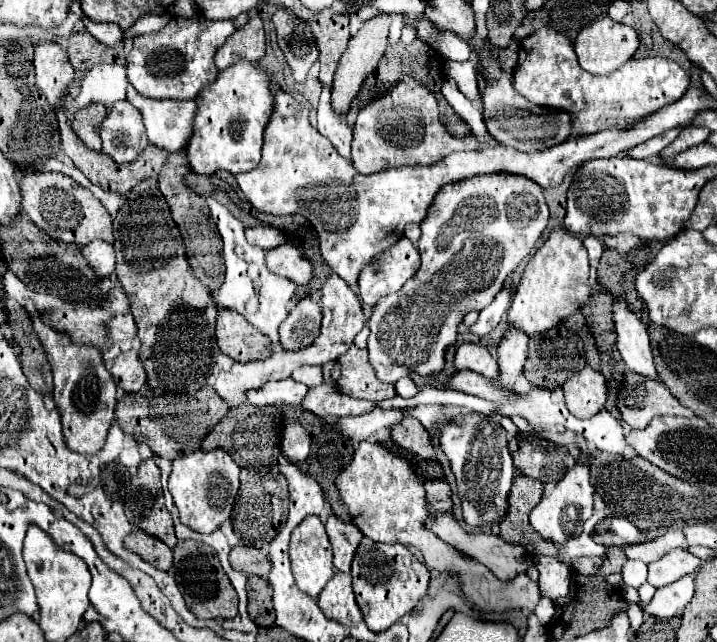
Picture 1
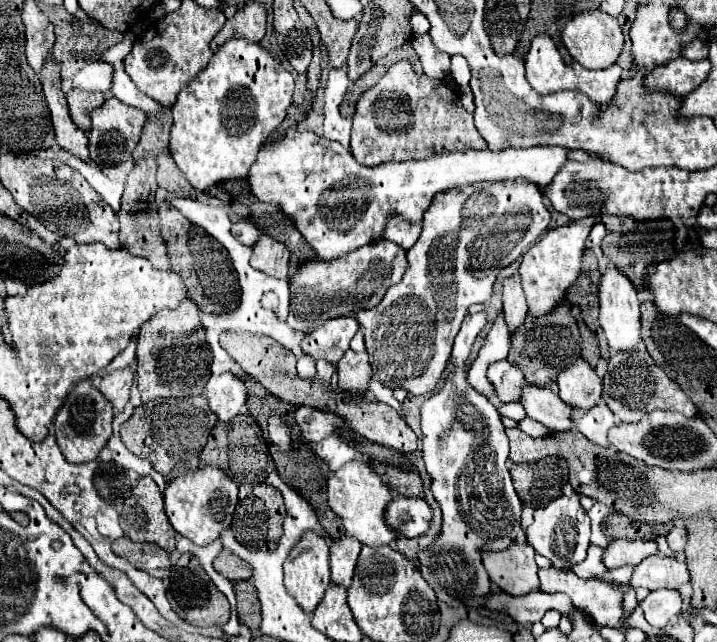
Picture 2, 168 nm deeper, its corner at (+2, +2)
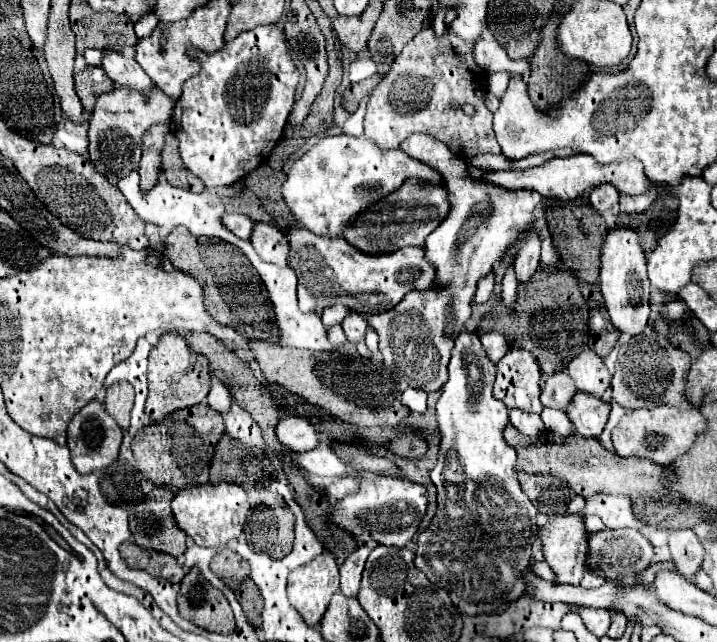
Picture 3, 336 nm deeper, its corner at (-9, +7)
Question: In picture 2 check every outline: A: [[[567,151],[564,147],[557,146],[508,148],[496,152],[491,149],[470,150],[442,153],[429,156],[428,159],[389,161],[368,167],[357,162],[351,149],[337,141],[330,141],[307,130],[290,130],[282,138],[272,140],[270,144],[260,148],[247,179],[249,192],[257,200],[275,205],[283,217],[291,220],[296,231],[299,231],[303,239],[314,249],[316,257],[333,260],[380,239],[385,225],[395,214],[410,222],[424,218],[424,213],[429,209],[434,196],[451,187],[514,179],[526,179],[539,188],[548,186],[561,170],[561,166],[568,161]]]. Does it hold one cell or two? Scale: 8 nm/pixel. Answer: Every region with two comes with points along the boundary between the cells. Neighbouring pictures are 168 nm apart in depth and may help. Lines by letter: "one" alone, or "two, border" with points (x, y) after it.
A: one

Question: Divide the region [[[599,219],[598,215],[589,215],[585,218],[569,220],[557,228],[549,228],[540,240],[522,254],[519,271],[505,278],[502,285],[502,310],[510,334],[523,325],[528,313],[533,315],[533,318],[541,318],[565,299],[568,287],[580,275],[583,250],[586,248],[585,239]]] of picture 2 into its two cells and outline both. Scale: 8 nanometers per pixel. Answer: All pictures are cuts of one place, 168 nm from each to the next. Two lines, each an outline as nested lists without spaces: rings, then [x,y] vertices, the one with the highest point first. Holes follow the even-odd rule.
[[[589,215],[585,218],[569,220],[557,228],[549,228],[542,238],[521,256],[519,271],[522,290],[526,295],[528,312],[533,318],[541,318],[556,308],[565,299],[568,287],[577,280],[581,271],[585,239],[600,216]]]
[[[517,272],[509,278],[505,278],[502,287],[502,310],[506,326],[509,327],[510,334],[513,334],[523,325],[526,315],[529,313],[526,295],[522,290],[520,273]]]

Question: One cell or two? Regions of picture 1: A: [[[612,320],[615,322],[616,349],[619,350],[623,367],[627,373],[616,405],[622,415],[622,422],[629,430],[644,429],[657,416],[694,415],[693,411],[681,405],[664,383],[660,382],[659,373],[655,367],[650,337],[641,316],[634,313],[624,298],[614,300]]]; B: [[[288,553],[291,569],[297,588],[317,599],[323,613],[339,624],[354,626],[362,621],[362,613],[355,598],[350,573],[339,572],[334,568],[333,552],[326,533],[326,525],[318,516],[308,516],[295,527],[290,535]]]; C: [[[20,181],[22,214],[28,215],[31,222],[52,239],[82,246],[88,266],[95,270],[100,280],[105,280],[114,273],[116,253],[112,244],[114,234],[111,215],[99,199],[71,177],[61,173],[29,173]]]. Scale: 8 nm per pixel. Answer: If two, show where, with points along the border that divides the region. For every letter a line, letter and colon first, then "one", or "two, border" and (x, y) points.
A: two, border (627, 371), (636, 372), (659, 382)
B: two, border (335, 569), (325, 584), (316, 598)
C: two, border (111, 244), (104, 240), (96, 239), (82, 246)

